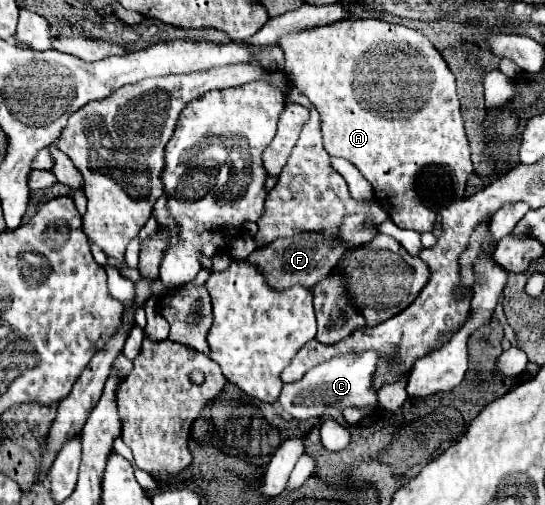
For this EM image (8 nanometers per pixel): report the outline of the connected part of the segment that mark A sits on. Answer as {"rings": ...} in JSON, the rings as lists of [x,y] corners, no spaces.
{"rings":[[[347,17],[343,21],[335,21],[331,25],[323,25],[319,29],[307,29],[307,31],[299,31],[299,33],[289,33],[289,35],[279,39],[279,45],[285,51],[285,73],[287,73],[287,77],[291,77],[291,81],[297,85],[297,89],[303,95],[307,95],[307,99],[317,107],[317,111],[321,115],[323,147],[327,149],[327,153],[331,157],[345,157],[347,161],[351,161],[363,173],[363,177],[371,183],[379,205],[383,205],[383,209],[387,209],[391,221],[397,227],[413,229],[417,233],[431,231],[433,225],[435,225],[437,213],[443,207],[451,205],[453,201],[463,199],[467,177],[473,173],[469,143],[467,143],[463,117],[461,117],[461,105],[459,105],[457,87],[455,87],[455,75],[449,71],[445,59],[435,49],[435,45],[423,33],[413,31],[409,27],[391,25],[391,23],[385,23],[385,21],[379,21],[379,19],[353,19],[353,17],[351,19]]]}

